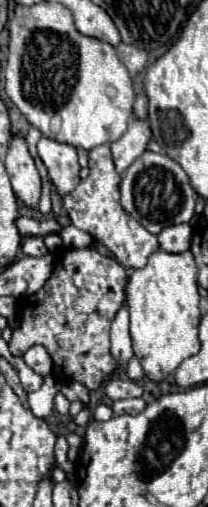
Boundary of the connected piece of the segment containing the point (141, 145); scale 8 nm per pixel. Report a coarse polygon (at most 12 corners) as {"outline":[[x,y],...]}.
{"outline":[[132,119],[112,143],[118,173],[146,151],[152,131],[148,119]]}

